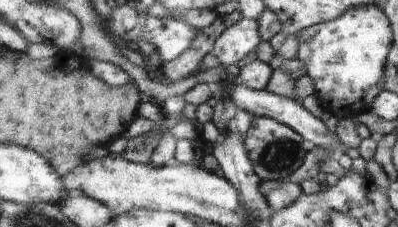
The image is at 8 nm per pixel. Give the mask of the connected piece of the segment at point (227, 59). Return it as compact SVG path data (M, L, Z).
M244 17L219 39L214 55L221 65L231 67L243 61L249 53L256 52L261 43L259 21Z

